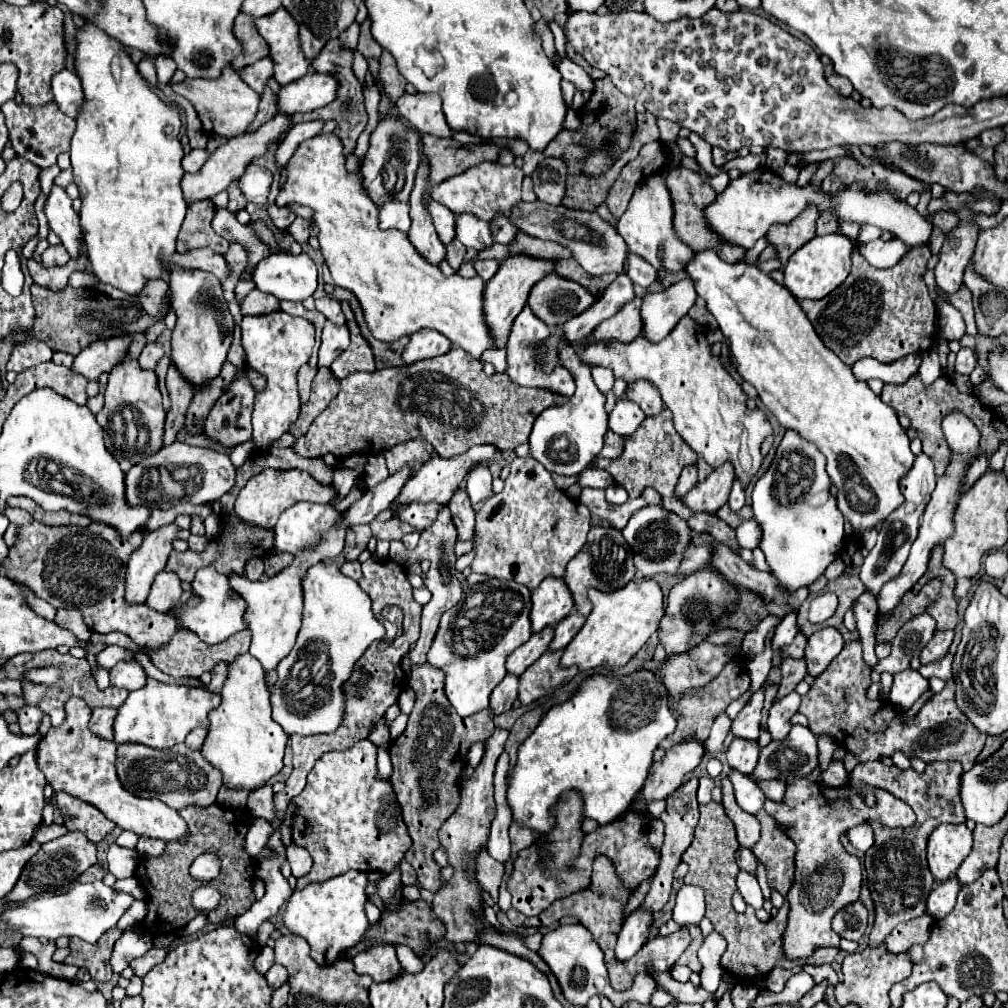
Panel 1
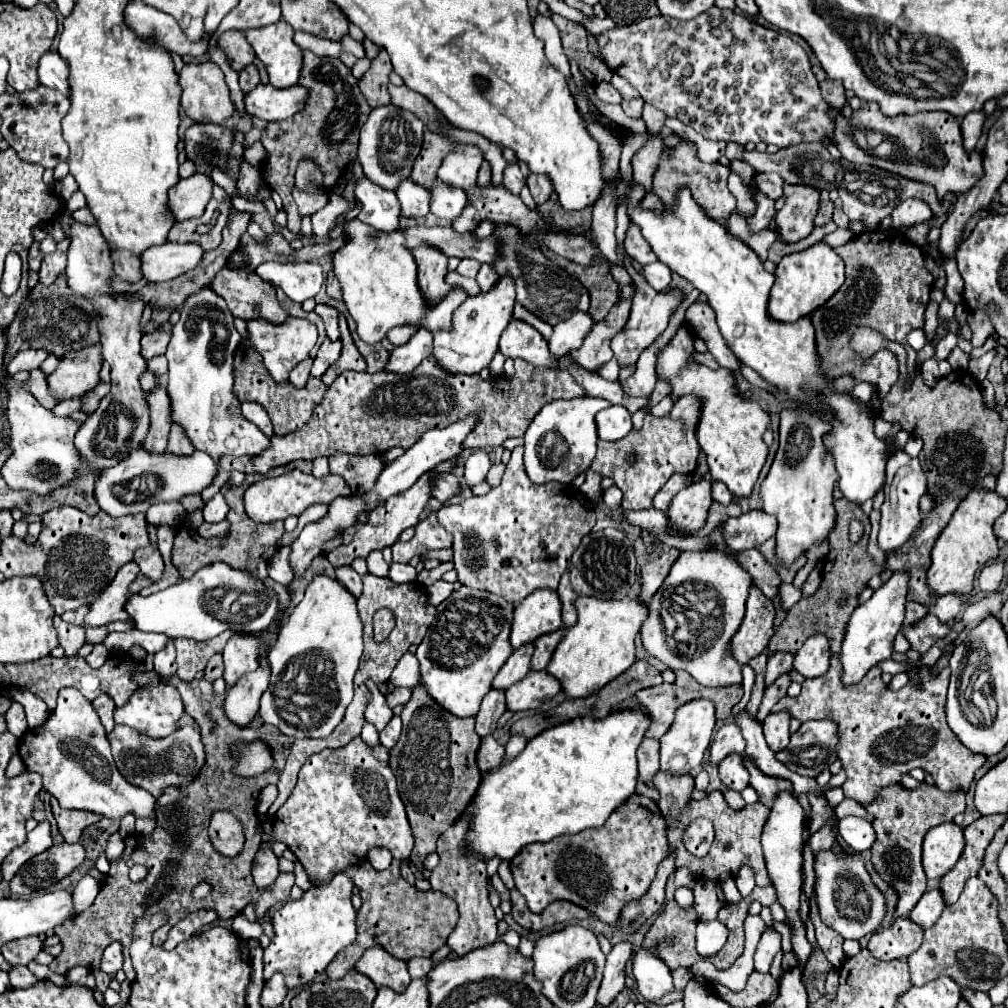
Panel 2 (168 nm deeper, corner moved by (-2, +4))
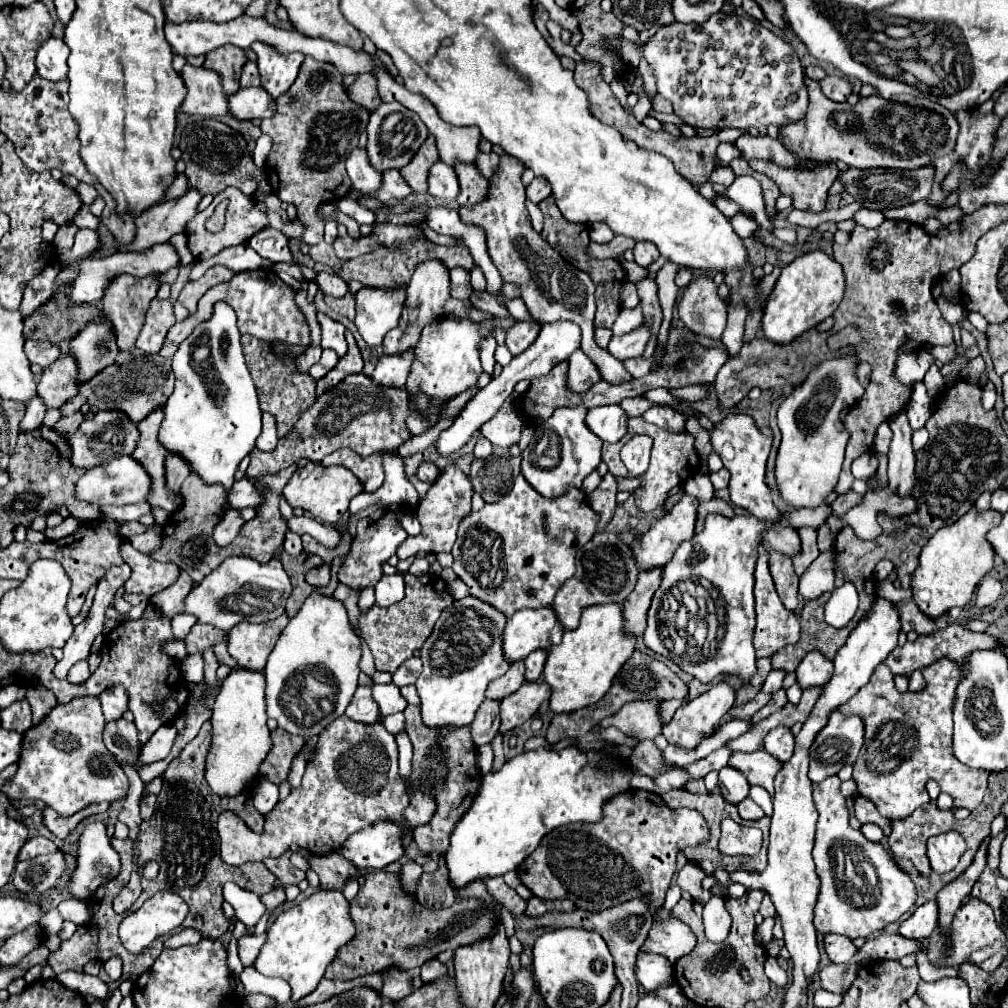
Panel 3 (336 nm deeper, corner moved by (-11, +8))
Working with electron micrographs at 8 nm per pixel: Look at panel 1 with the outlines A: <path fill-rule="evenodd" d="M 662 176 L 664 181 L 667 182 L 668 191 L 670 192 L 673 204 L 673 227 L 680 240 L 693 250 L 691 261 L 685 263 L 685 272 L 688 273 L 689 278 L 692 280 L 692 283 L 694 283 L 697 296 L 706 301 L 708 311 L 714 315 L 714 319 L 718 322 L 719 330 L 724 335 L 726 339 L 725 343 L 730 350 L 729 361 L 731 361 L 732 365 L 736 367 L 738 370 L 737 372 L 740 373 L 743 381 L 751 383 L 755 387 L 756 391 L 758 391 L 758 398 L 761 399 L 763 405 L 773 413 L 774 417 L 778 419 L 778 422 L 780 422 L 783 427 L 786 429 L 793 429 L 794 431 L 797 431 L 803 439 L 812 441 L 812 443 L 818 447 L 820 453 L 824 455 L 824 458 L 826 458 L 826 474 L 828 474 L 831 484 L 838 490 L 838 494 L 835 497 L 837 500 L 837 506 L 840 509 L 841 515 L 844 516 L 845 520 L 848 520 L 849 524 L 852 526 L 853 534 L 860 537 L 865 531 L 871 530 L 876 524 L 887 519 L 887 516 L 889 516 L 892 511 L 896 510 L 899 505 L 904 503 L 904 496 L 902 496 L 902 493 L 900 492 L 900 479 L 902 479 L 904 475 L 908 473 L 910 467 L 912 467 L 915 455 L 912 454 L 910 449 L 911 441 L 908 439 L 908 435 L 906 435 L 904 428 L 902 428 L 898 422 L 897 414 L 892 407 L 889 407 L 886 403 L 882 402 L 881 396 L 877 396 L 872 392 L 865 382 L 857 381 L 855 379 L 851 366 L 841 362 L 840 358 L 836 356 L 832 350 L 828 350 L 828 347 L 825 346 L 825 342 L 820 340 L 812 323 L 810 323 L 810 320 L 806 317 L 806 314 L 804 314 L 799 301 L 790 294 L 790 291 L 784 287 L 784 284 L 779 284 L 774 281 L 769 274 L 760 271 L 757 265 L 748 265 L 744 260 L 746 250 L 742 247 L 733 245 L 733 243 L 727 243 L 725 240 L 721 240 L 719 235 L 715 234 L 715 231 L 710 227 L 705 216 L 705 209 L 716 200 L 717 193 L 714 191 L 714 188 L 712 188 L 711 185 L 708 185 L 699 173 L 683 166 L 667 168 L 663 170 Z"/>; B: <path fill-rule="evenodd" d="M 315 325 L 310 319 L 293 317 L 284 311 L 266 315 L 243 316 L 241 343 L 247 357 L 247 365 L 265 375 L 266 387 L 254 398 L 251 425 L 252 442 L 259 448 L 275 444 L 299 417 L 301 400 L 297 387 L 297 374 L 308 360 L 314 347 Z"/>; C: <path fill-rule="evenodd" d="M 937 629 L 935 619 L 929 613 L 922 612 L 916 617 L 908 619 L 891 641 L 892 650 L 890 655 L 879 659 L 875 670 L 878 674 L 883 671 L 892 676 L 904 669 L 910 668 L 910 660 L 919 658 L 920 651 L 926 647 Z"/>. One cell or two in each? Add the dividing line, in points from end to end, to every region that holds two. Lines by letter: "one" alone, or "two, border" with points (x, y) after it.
A: two, border (693, 251), (713, 248), (726, 262), (743, 260)
B: one
C: one

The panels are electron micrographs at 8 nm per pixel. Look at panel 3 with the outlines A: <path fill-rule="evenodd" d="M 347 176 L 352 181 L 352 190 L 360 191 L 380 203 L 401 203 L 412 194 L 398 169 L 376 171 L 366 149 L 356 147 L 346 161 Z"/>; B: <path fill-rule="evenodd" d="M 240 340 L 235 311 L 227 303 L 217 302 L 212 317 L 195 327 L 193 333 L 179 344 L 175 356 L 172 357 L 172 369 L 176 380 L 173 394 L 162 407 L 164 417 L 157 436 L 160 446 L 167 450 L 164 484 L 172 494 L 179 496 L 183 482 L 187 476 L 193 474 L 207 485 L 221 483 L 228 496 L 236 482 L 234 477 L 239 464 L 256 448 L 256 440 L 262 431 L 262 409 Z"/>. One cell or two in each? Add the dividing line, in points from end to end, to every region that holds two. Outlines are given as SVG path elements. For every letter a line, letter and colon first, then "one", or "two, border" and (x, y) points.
A: two, border (382, 172), (379, 186), (367, 194)
B: two, border (168, 454), (176, 454), (186, 464), (190, 473)

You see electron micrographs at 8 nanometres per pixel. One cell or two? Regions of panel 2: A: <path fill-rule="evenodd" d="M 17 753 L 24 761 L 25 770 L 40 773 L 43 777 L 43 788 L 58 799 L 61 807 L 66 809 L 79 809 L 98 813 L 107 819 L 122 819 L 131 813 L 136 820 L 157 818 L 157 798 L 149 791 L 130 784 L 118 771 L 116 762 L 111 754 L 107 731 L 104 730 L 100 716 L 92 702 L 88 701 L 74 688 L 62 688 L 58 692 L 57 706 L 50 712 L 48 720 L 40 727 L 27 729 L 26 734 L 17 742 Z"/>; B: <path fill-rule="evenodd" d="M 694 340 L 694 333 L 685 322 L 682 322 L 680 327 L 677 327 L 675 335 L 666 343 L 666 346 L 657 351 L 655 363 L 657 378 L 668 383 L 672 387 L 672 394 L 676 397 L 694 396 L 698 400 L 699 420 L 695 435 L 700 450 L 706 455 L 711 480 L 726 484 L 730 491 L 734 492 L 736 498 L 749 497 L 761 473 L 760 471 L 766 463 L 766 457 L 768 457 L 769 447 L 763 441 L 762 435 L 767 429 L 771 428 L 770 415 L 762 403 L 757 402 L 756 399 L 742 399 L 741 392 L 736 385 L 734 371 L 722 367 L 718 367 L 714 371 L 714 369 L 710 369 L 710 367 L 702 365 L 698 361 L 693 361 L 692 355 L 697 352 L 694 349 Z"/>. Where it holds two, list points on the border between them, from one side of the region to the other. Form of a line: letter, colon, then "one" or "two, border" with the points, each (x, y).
A: one
B: one

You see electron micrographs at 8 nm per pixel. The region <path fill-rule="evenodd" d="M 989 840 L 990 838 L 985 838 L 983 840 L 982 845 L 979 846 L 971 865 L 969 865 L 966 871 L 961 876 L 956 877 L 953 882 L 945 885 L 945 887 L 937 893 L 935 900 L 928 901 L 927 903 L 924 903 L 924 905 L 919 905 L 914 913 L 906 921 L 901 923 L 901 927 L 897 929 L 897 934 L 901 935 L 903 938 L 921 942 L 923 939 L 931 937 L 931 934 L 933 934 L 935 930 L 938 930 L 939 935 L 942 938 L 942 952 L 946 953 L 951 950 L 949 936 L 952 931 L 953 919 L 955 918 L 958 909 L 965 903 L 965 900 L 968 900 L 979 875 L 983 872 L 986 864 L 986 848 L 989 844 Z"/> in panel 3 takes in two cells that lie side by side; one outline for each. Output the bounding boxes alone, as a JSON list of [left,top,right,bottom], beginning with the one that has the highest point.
[[935,838,990,953],[897,901,938,942]]

